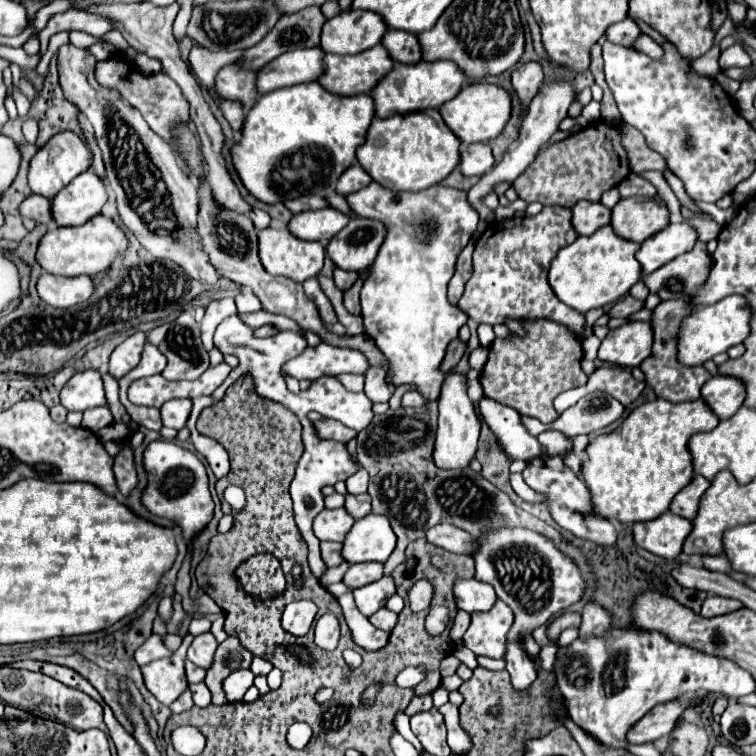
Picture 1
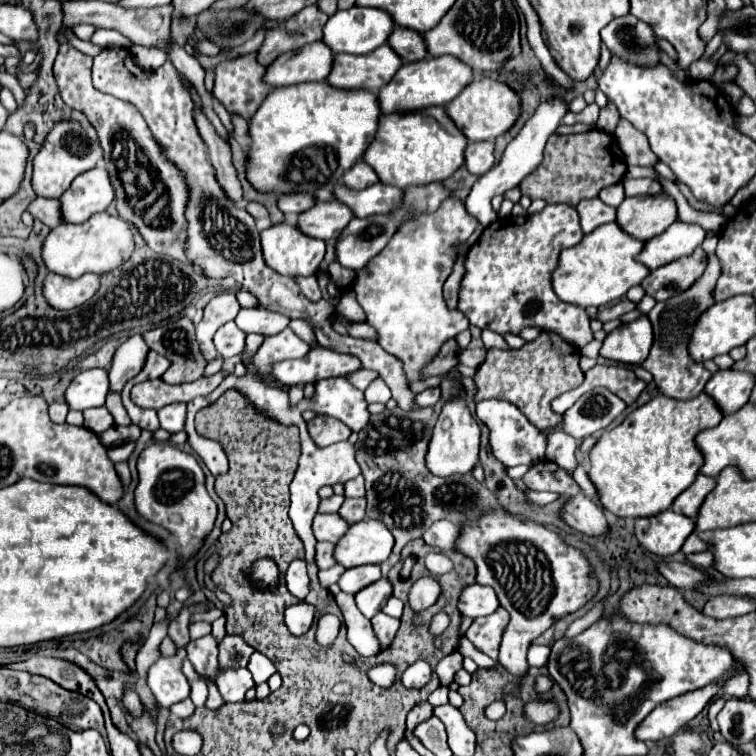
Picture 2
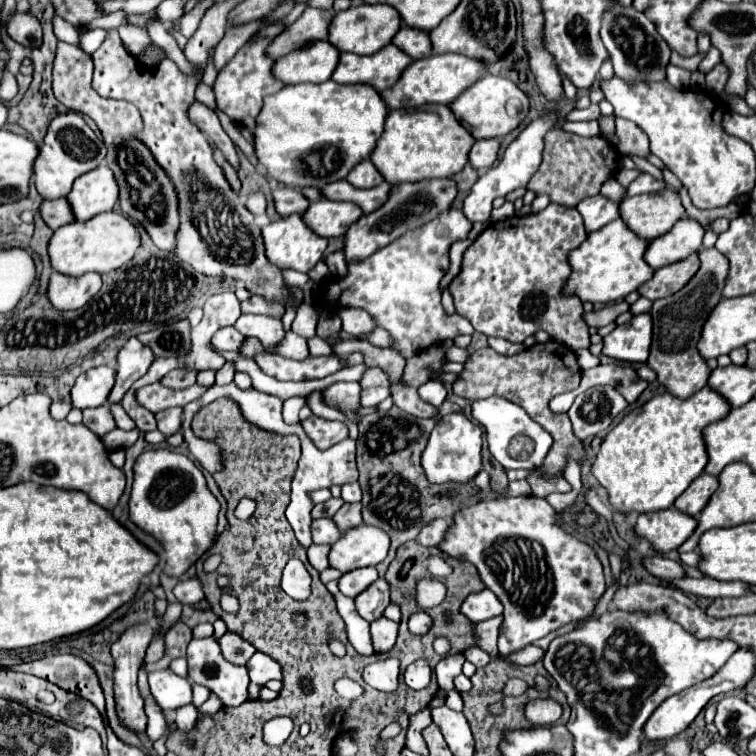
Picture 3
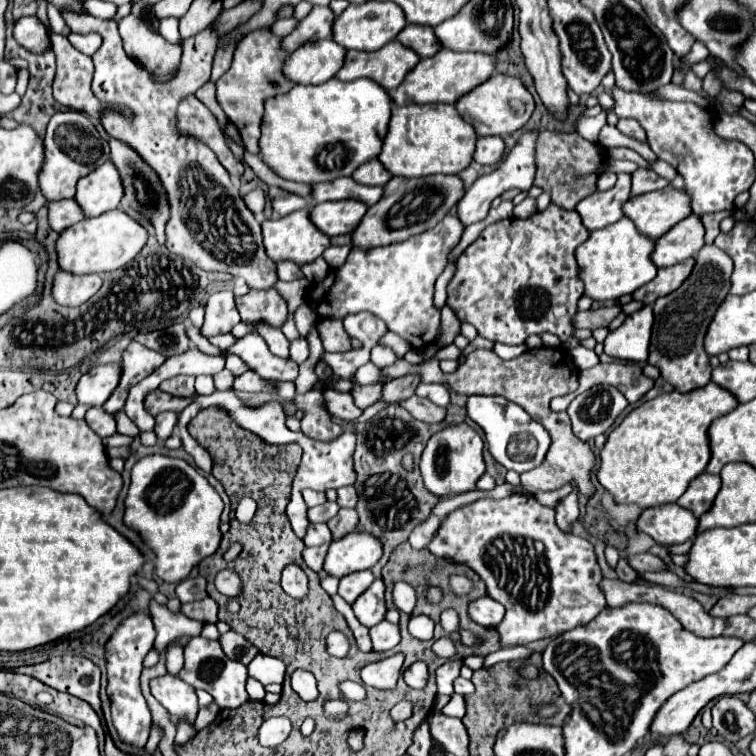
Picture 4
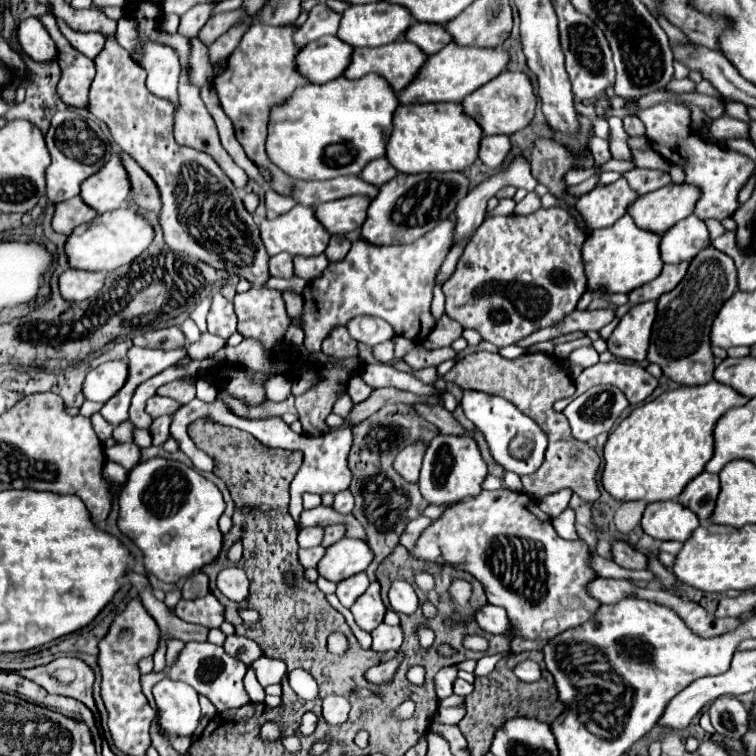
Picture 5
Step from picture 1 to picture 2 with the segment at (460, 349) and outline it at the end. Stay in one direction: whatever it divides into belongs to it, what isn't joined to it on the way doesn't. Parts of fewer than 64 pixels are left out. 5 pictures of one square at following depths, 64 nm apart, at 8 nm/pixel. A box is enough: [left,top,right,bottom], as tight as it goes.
[420,340,458,380]

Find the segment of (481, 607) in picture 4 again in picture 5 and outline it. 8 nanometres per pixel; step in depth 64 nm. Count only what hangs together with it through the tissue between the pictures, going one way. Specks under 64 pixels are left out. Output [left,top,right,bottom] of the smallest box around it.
[476,604,512,636]

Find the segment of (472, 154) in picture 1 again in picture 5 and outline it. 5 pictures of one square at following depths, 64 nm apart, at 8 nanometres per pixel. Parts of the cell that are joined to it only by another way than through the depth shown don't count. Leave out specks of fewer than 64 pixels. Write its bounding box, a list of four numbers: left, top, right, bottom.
[480,134,512,168]

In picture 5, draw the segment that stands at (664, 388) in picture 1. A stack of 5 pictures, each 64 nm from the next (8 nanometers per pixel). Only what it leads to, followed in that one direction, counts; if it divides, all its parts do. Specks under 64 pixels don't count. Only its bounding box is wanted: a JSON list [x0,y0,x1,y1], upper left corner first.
[648,246,736,386]

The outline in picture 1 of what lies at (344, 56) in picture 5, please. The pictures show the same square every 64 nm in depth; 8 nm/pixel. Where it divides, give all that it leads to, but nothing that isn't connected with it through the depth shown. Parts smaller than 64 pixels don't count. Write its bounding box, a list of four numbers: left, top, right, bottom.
[258,46,326,94]

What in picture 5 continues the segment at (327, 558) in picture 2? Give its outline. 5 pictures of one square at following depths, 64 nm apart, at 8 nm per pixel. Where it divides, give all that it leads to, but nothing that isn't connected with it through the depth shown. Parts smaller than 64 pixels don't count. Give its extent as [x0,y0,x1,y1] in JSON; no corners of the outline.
[298,546,324,568]

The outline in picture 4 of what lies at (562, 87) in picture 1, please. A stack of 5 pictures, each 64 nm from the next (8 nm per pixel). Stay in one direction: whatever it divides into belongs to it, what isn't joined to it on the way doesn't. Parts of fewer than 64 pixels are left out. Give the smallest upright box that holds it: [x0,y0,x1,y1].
[458,132,538,226]

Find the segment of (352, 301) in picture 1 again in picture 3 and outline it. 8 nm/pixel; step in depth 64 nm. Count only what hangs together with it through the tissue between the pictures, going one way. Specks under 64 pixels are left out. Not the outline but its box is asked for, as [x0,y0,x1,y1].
[338,308,376,338]

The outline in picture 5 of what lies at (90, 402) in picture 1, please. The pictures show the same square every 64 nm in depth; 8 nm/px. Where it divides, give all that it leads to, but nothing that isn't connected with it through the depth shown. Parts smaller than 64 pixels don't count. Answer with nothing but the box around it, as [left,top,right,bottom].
[82,360,128,402]

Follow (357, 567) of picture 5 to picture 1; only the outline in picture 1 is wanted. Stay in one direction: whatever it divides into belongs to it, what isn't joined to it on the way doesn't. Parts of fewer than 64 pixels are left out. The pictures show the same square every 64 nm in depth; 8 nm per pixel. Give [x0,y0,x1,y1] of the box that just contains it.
[342,514,396,564]

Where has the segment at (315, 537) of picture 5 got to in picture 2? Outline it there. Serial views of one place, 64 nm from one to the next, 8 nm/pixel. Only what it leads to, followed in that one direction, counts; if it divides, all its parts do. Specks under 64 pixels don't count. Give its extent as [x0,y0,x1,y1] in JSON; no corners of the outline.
[312,514,348,544]

